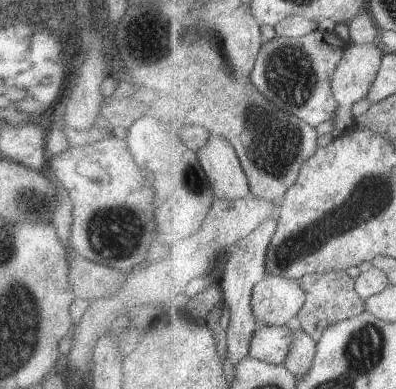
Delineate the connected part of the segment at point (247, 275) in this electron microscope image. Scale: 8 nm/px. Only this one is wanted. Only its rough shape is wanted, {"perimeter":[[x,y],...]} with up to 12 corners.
{"perimeter":[[265,219],[225,257],[228,359],[249,356],[261,323],[253,289],[278,223]]}

